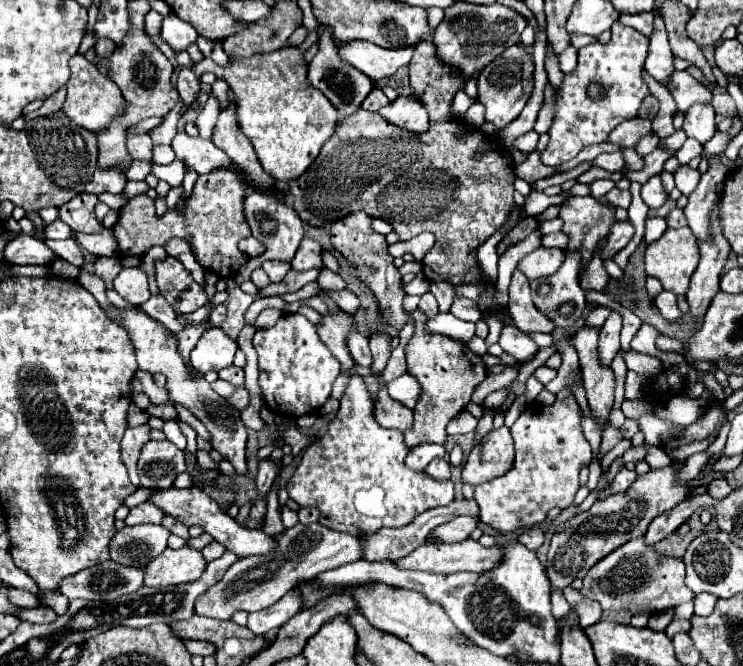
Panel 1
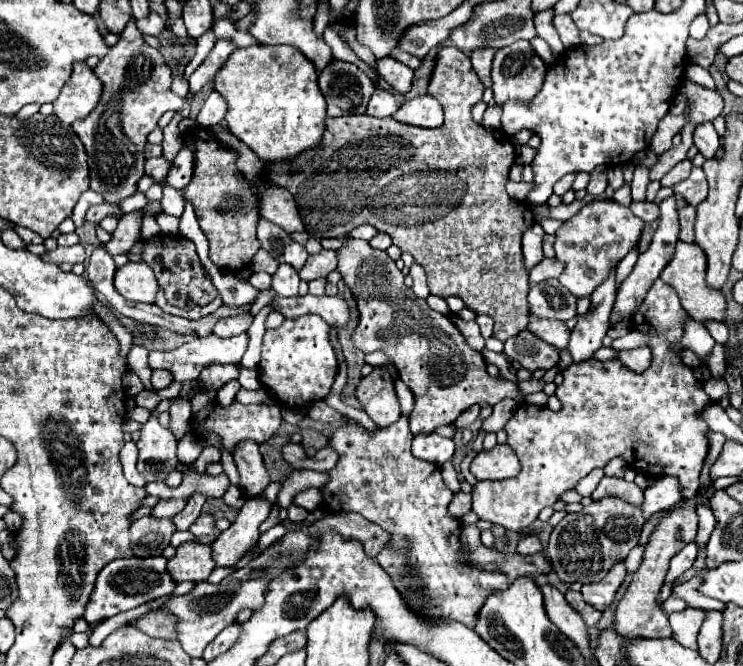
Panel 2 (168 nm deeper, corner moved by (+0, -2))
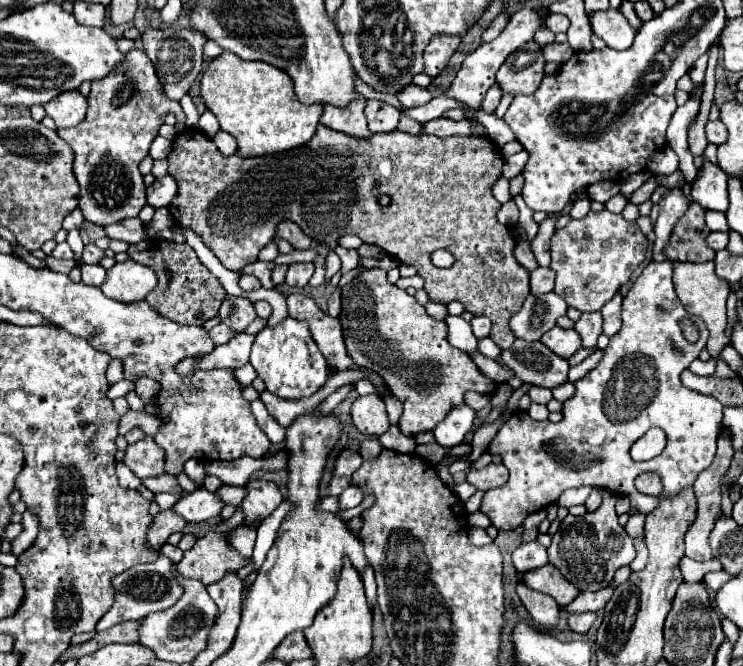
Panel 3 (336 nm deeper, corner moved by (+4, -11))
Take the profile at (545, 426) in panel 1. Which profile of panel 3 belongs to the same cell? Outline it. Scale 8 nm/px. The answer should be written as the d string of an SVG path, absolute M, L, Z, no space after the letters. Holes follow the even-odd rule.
M649 263L649 265L643 269L643 273L637 277L637 281L633 283L633 287L629 289L629 293L627 293L627 295L625 295L625 299L623 299L623 327L621 327L621 331L619 331L615 337L611 337L609 347L605 349L605 355L603 355L603 359L597 363L597 367L595 367L595 369L591 369L585 377L581 377L579 381L575 381L575 383L573 383L573 385L575 385L575 395L563 403L563 411L561 411L561 413L563 413L563 419L561 419L559 423L533 423L533 419L531 419L525 411L515 411L515 413L513 413L513 415L511 415L511 417L503 423L503 427L499 429L499 433L495 435L495 439L491 441L489 451L491 451L491 453L499 453L499 455L501 455L503 465L509 469L511 477L509 477L509 481L507 481L501 489L491 489L491 491L487 491L487 493L483 495L483 503L481 503L481 509L479 509L481 513L485 513L485 515L491 519L491 525L493 525L495 529L499 529L499 531L513 531L513 529L517 529L517 527L521 527L521 525L523 525L523 521L525 521L525 517L527 517L527 515L531 515L531 513L535 513L535 511L541 511L541 509L545 509L547 505L555 503L555 501L559 499L559 495L561 495L565 489L571 489L571 487L583 487L583 485L589 485L589 487L603 487L603 489L609 489L611 493L617 493L617 495L627 495L627 497L631 499L631 511L633 511L633 509L637 509L637 511L641 511L641 513L645 513L645 515L647 515L649 511L653 511L653 509L657 509L657 507L659 507L661 497L649 497L649 495L639 493L639 491L635 489L635 479L637 479L637 475L641 475L641 473L657 473L657 475L661 477L665 497L667 497L667 499L673 499L673 497L677 497L681 491L685 491L685 489L693 487L693 483L695 483L697 475L699 475L703 469L707 469L707 467L711 465L711 461L713 461L713 457L715 457L715 449L717 449L719 423L721 423L721 419L723 419L723 413L721 413L723 405L721 405L717 399L709 397L709 395L703 395L703 393L697 393L697 391L691 391L691 389L683 387L683 385L681 385L681 379L679 379L681 371L683 371L683 369L687 369L687 367L689 367L689 363L691 363L693 359L697 359L697 357L699 357L701 349L703 349L703 347L705 347L705 343L707 343L707 335L709 335L709 333L707 333L705 323L703 323L699 317L695 317L695 315L691 317L691 315L685 311L685 307L681 305L681 301L677 299L675 289L673 289L671 275L673 275L673 263ZM657 307L663 307L665 311L657 311ZM683 319L693 319L693 323L699 327L699 339L697 339L695 343L689 343L689 341L685 339L683 329L681 329L681 321L683 321ZM613 411L619 415L619 421L611 419ZM651 427L659 427L659 429L663 429L663 431L665 431L665 435L667 435L667 447L665 447L665 451L663 451L661 455L653 457L651 461L637 463L637 461L633 461L633 459L631 459L629 449L631 449L631 445L633 445L639 437L643 437L643 435L645 435ZM567 443L573 443L569 453L561 455L559 451L555 451L555 449L559 449L561 445L565 447Z

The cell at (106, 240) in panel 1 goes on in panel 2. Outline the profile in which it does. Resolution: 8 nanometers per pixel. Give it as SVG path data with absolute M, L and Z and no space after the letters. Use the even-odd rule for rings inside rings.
M135 210L125 214L119 220L117 230L113 232L113 240L107 242L107 250L115 254L127 254L135 242L141 240L141 224L143 224L143 214L145 210Z

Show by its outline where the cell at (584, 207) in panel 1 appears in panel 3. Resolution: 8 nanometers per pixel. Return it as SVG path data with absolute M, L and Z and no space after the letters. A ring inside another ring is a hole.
M589 211L583 219L571 219L567 227L557 229L551 237L551 269L557 273L555 279L555 293L567 301L569 307L575 307L577 311L599 311L607 301L613 299L615 291L625 285L631 277L631 273L637 269L637 265L645 259L647 253L647 237L641 233L637 223L629 223L623 219L623 215L603 211Z

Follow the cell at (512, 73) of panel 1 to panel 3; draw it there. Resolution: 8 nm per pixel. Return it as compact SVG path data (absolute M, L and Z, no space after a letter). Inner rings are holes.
M535 41L525 43L527 47L511 53L497 71L497 85L503 95L533 95L545 77L545 59L541 47Z

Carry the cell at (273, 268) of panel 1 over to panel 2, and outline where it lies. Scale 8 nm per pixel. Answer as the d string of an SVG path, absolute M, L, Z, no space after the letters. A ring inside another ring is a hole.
M281 264L279 270L273 274L271 288L281 296L297 296L299 294L299 274L297 270L289 268L287 264Z

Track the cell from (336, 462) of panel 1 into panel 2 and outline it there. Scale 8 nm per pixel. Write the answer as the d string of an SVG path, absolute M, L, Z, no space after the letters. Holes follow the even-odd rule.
M405 416L377 432L369 432L353 422L335 430L335 434L329 440L329 446L339 454L339 462L333 470L329 470L329 484L321 488L321 508L327 514L357 512L365 516L369 522L375 522L385 532L389 532L391 540L387 544L387 552L393 550L397 556L405 554L405 560L379 560L379 564L389 574L397 590L401 590L405 604L415 614L421 614L421 618L437 618L437 622L441 622L441 618L449 618L469 628L475 628L477 614L485 604L485 598L497 590L507 590L511 582L509 578L505 578L505 574L481 570L467 560L465 548L461 544L461 522L459 518L453 518L447 510L449 502L453 500L453 492L445 486L441 470L433 466L433 462L413 458L411 440L413 434Z

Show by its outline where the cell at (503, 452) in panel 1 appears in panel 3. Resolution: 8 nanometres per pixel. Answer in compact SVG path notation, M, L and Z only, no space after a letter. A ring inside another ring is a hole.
M489 463L483 469L469 469L467 481L479 491L489 491L505 485L509 479L509 469L503 463Z

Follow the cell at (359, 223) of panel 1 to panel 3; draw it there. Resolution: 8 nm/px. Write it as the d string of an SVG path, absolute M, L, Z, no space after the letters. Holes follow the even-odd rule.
M365 269L361 271L349 285L341 289L343 293L343 305L339 321L343 325L343 337L347 345L347 353L353 357L355 363L361 367L373 369L375 373L381 373L381 377L387 381L389 391L401 399L403 403L403 415L399 419L399 429L415 437L421 431L433 431L437 423L441 423L451 409L461 405L465 401L467 391L477 391L485 395L493 395L497 383L485 377L473 359L463 353L461 349L455 349L447 341L447 325L445 321L437 321L425 313L425 307L421 307L407 291L399 289L397 285L391 285L387 281L387 273L383 269Z

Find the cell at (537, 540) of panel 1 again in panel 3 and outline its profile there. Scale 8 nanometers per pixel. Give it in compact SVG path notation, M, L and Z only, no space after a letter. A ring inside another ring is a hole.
M531 541L531 543L523 543L513 551L513 565L519 573L537 569L541 565L547 565L547 551L541 543Z

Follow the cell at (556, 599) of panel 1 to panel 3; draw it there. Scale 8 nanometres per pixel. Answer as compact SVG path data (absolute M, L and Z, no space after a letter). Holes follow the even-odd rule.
M521 583L517 585L517 595L523 601L523 605L527 607L527 611L531 613L535 623L539 623L539 625L543 625L547 629L553 629L557 625L557 621L559 621L559 605L557 605L557 601L553 597L531 591Z

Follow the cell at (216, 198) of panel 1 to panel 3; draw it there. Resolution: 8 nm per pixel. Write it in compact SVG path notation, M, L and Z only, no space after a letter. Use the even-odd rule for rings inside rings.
M319 125L313 139L297 149L291 149L287 153L277 153L277 155L263 155L263 157L241 157L241 155L231 155L231 157L225 157L221 155L221 151L215 147L215 143L203 135L203 131L195 129L195 127L187 127L185 131L181 131L177 135L177 139L173 141L173 151L169 153L167 157L169 161L169 175L175 177L177 185L179 185L179 193L177 197L173 199L173 203L169 205L169 211L171 215L175 217L177 223L181 223L183 227L189 227L193 229L201 239L203 243L215 253L215 257L221 261L223 267L231 269L231 271L241 271L245 265L253 263L259 255L259 251L275 237L275 223L279 223L281 219L293 219L303 231L305 235L309 235L313 241L319 241L319 243L327 243L329 247L333 247L337 243L339 237L343 235L359 235L363 243L375 243L379 245L385 253L393 255L397 261L401 263L407 263L407 265L413 265L419 273L419 277L425 281L425 291L429 295L431 301L435 303L451 303L451 301L459 301L465 305L465 309L473 315L485 315L489 317L493 323L495 323L495 333L491 333L491 339L497 343L499 349L509 349L509 345L513 345L515 341L515 335L513 331L509 329L509 319L521 309L521 303L527 299L529 295L529 271L525 271L517 259L513 257L513 249L517 245L515 237L509 233L509 227L507 225L501 225L497 221L497 211L501 207L501 203L491 195L491 185L501 177L501 167L503 167L503 157L501 157L501 151L497 149L497 145L489 139L489 137L461 137L461 135L451 135L451 137L435 137L435 135L411 135L411 133L405 133L405 131L389 131L389 133L373 133L369 135L367 139L357 139L353 135L347 135L347 133L341 133L341 131L333 131L325 125ZM435 249L447 249L453 257L455 257L455 263L447 269L439 269L431 263L431 253Z

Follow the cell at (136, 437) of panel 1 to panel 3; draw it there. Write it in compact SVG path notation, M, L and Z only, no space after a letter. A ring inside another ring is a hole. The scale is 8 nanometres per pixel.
M117 461L117 477L119 477L119 485L123 489L139 489L141 487L141 479L135 473L131 473L123 461Z

